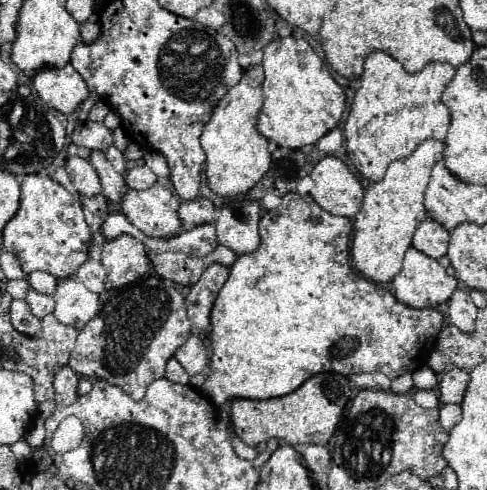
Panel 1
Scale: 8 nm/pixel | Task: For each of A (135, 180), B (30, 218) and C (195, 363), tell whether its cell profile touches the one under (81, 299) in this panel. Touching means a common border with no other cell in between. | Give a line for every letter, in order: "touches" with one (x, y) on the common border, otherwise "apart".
A: apart
B: touches (66, 278)
C: apart

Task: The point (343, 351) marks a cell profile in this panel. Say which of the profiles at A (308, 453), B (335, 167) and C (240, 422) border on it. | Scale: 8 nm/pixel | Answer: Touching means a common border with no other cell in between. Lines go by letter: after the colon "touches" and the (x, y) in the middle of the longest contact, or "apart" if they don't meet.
A: apart
B: touches (327, 210)
C: touches (288, 392)

